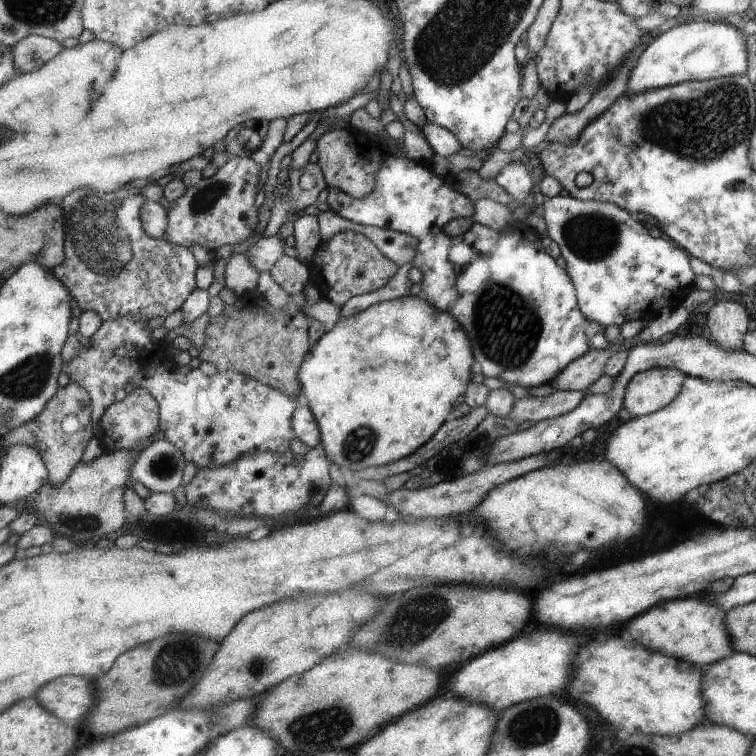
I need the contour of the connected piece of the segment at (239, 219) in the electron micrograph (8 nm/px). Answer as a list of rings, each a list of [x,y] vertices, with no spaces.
[[[232,156],[212,176],[204,177],[197,185],[188,187],[167,211],[169,227],[164,236],[166,241],[188,249],[192,244],[199,244],[212,253],[224,244],[236,244],[252,236],[258,222],[258,208],[254,200],[260,170],[260,164],[256,164],[252,157]]]

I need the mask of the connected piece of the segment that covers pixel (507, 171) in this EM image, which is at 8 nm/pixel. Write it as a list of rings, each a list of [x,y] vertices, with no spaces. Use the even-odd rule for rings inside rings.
[[[512,162],[501,168],[495,181],[513,198],[514,205],[522,205],[530,196],[530,190],[534,186],[532,178],[528,176],[528,170],[522,164]]]

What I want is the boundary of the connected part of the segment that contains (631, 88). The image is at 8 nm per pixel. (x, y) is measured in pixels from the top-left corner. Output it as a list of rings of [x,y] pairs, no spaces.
[[[688,21],[666,32],[654,34],[652,40],[639,52],[630,71],[626,94],[643,93],[684,81],[707,81],[718,77],[746,75],[748,50],[743,28],[718,21]]]

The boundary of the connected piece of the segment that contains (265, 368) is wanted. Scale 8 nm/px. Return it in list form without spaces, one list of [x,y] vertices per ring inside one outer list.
[[[247,292],[232,306],[226,306],[220,314],[210,318],[198,358],[201,362],[212,362],[219,371],[239,371],[298,398],[302,396],[299,368],[312,345],[308,316],[298,308],[291,302],[283,309],[277,309],[262,296]]]

